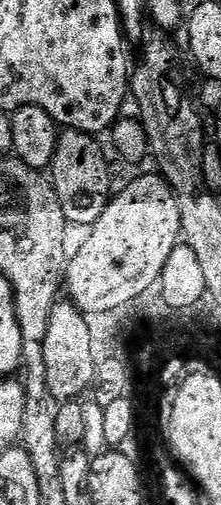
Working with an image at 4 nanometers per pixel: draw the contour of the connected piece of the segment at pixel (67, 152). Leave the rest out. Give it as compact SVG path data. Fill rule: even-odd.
M62 130L57 137L57 152L51 168L51 182L63 205L63 213L70 224L78 223L84 229L92 228L111 198L109 191L109 163L98 140L86 131ZM53 174L53 175L52 175Z

